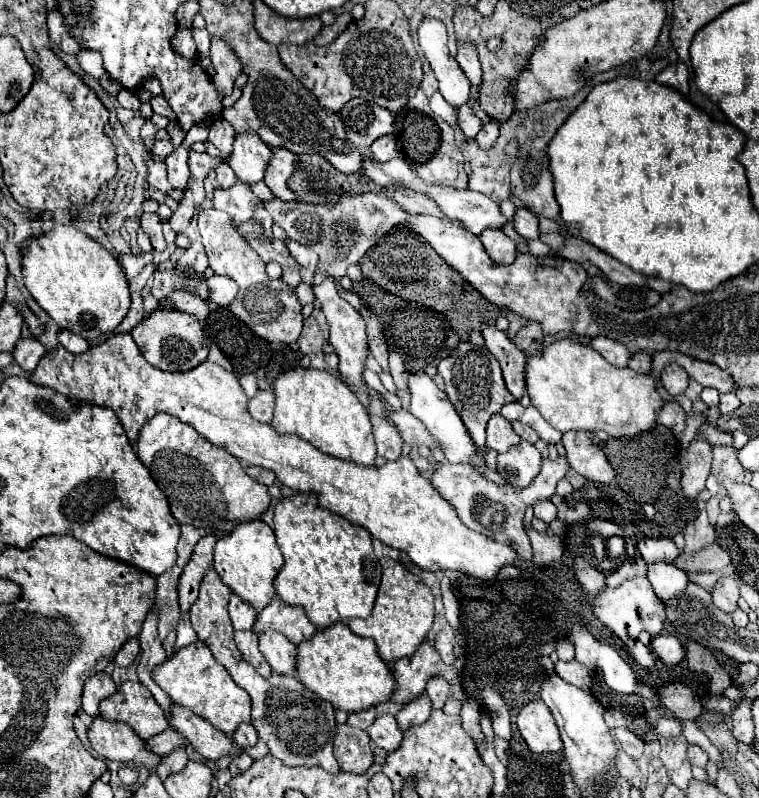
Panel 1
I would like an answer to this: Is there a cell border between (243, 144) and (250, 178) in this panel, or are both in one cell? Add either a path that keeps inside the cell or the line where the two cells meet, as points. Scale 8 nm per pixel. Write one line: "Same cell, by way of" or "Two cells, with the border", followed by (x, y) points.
Same cell, by way of (249, 160)

